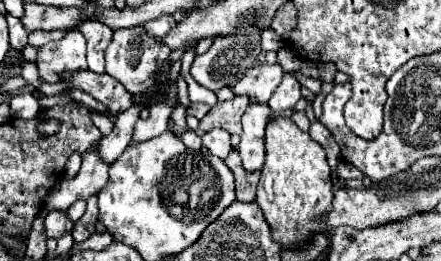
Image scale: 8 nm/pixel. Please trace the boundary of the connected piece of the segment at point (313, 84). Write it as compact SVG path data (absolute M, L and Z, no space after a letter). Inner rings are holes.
M295 71L292 75L305 87L307 87L315 95L318 95L321 91L322 81L320 79L312 79L306 77L300 73L300 71Z

